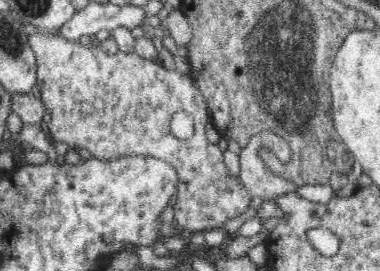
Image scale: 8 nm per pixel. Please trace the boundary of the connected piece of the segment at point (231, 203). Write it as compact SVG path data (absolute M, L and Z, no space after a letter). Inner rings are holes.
M30 30L28 43L37 59L37 85L40 87L40 99L44 104L46 111L51 114L51 121L47 124L47 127L53 136L54 143L63 142L66 143L69 148L73 147L76 150L84 147L89 151L91 156L100 158L118 158L119 156L141 155L156 157L170 163L177 171L177 199L175 205L173 205L174 217L176 218L178 227L180 227L186 235L197 231L205 232L206 230L215 229L215 227L221 228L227 219L235 219L235 217L243 215L243 213L249 209L252 194L242 185L240 179L227 169L222 151L218 144L214 145L209 142L207 136L205 136L205 125L210 121L208 106L204 96L198 89L198 85L190 75L182 75L176 70L165 68L165 66L158 61L158 58L155 59L155 57L151 61L147 61L139 57L135 52L127 54L118 52L115 53L115 55L108 55L99 47L83 47L78 41L68 40L57 32L33 32ZM177 111L185 111L185 113L195 111L195 113L193 113L193 115L195 115L195 135L193 135L192 138L182 140L171 133L171 128L169 127L169 123L171 123L171 115L177 113Z

